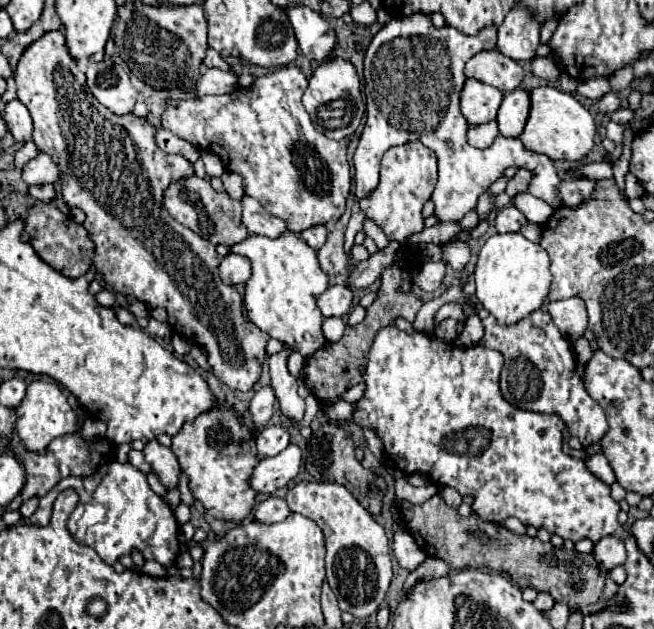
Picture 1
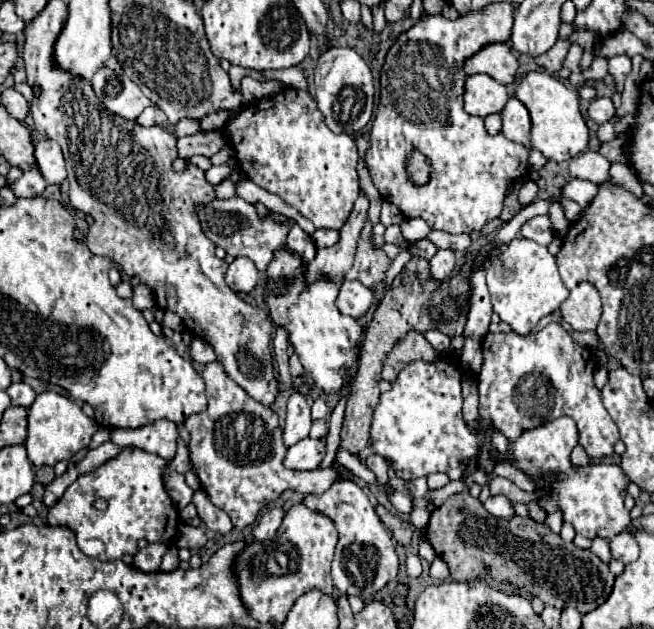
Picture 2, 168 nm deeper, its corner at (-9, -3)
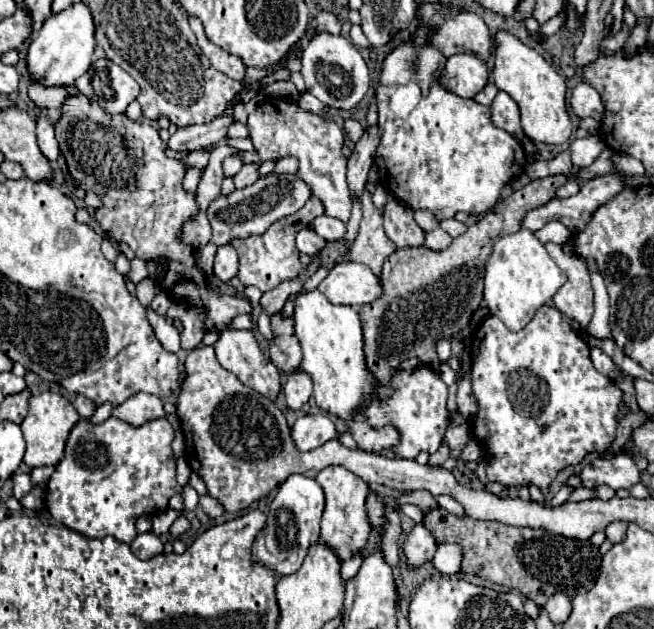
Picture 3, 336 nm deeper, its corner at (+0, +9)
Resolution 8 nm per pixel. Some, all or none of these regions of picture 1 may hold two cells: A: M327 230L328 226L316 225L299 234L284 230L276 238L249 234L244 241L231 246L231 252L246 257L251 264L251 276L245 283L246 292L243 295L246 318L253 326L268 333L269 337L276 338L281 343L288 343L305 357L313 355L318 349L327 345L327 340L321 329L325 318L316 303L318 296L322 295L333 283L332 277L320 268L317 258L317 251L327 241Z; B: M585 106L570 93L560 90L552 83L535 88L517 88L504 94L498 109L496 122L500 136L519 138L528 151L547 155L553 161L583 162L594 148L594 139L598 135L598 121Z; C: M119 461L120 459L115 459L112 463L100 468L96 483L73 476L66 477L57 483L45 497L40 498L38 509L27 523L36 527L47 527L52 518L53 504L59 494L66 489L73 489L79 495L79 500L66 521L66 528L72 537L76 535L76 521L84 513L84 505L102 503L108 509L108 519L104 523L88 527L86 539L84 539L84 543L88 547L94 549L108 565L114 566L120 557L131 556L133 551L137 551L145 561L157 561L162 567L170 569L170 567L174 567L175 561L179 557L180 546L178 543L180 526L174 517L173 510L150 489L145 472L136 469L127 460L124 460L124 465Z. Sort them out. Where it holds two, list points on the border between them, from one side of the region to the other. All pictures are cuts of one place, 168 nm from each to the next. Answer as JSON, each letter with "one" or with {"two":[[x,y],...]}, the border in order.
{"A":{"two":[[298,235],[308,243],[316,252]]},"B":{"two":[[531,90],[529,93],[529,112],[519,137]]},"C":"one"}

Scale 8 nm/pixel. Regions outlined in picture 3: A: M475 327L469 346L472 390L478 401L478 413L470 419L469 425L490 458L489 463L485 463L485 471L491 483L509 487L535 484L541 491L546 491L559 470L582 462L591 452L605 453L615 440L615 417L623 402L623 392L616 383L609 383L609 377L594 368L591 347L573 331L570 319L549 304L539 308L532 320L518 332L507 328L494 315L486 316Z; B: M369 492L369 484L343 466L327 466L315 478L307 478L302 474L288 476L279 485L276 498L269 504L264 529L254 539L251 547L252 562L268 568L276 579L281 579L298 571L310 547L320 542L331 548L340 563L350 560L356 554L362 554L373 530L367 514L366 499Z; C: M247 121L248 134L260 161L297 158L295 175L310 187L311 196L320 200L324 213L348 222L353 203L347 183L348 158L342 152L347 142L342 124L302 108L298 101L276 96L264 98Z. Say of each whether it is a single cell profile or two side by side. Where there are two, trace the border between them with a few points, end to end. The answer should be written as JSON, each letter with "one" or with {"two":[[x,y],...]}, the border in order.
{"A":"one","B":{"two":[[315,478],[324,495],[324,507],[320,519],[320,541]]},"C":"one"}

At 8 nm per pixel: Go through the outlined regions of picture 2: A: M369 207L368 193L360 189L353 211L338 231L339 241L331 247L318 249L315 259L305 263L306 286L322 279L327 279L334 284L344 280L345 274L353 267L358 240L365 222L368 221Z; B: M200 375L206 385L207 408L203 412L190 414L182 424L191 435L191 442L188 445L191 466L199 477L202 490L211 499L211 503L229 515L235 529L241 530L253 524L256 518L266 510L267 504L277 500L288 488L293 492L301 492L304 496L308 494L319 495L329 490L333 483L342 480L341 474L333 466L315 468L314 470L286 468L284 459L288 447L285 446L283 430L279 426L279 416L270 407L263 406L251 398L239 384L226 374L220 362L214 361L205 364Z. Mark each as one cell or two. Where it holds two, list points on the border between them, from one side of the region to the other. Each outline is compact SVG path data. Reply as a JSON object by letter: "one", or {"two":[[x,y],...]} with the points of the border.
{"A":"one","B":"one"}

